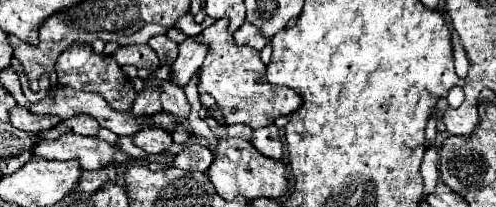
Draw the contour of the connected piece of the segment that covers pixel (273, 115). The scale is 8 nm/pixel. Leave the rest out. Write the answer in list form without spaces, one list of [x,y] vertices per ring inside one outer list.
[[[227,18],[215,20],[197,38],[199,44],[209,46],[207,58],[199,68],[199,94],[211,94],[215,108],[221,112],[225,124],[245,124],[249,128],[271,126],[279,116],[289,116],[301,106],[301,96],[293,90],[273,88],[265,78],[265,64],[257,50],[249,46],[235,46],[233,36],[227,34]]]

